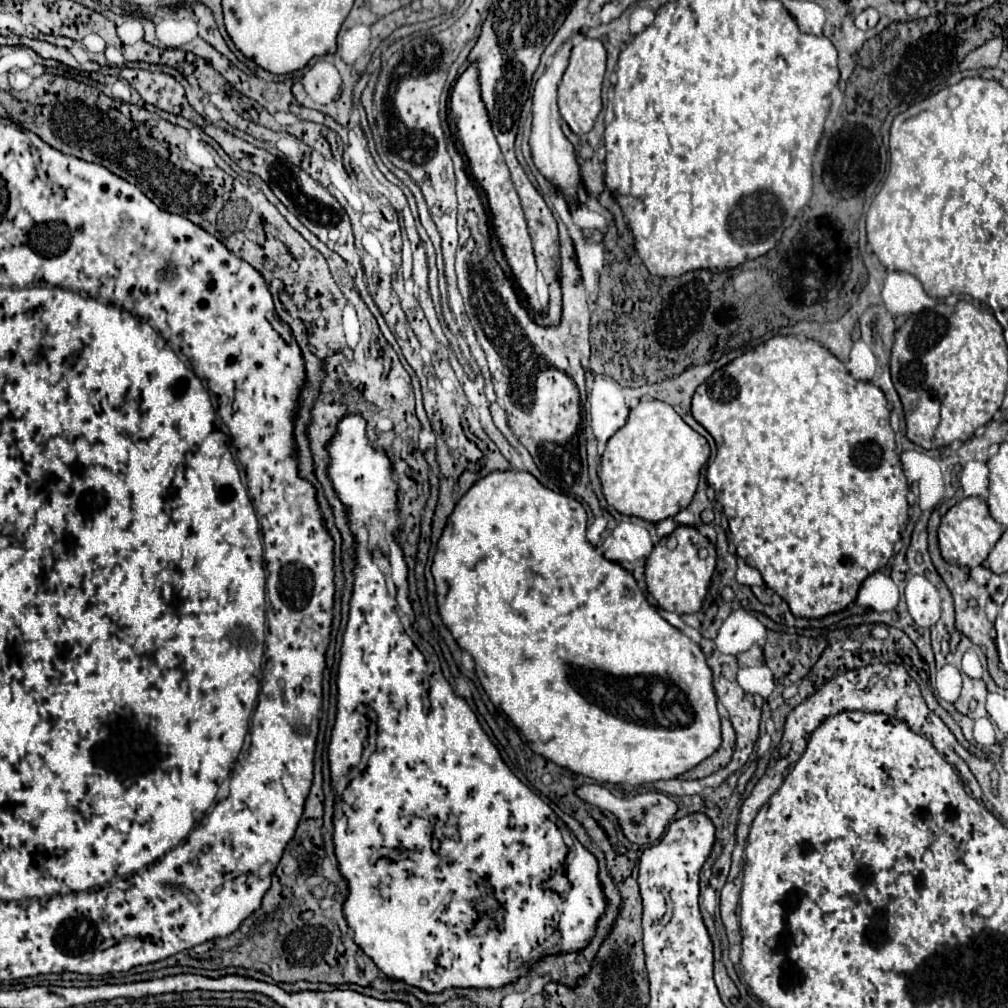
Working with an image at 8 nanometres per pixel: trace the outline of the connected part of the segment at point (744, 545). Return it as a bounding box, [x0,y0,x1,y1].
[693,336,909,618]

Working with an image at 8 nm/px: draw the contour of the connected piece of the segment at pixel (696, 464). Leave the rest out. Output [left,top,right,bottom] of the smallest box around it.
[601,400,709,522]

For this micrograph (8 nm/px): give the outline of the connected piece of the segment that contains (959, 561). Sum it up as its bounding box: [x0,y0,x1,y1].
[939,498,1003,566]

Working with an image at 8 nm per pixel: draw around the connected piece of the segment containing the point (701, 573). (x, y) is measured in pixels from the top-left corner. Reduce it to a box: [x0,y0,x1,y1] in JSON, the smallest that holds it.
[645,526,715,614]

